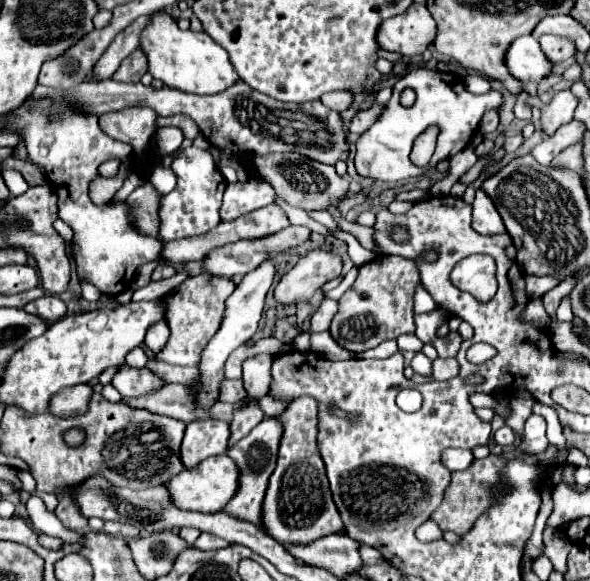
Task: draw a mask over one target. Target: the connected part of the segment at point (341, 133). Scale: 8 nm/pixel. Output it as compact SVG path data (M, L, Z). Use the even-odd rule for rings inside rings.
M107 78L97 84L79 84L73 90L55 90L37 86L35 94L55 94L59 102L71 102L73 106L87 106L93 114L107 114L117 112L131 106L149 106L159 116L171 116L171 114L187 114L191 116L197 126L201 128L203 136L211 142L211 146L219 150L233 150L233 154L243 162L243 166L249 172L249 180L253 184L233 184L227 186L221 206L221 218L223 220L235 220L243 214L249 214L257 208L263 208L275 200L275 192L269 184L257 174L253 162L249 162L249 156L253 152L257 154L269 154L269 152L297 152L303 156L309 156L313 160L335 164L339 160L347 160L347 132L343 130L343 120L339 112L329 110L319 100L317 102L305 102L305 108L299 104L279 102L273 98L267 98L265 94L259 94L251 90L243 80L239 80L231 90L213 94L213 96L199 96L199 94L187 94L169 86L163 88L151 88L127 82L117 82L113 78Z

